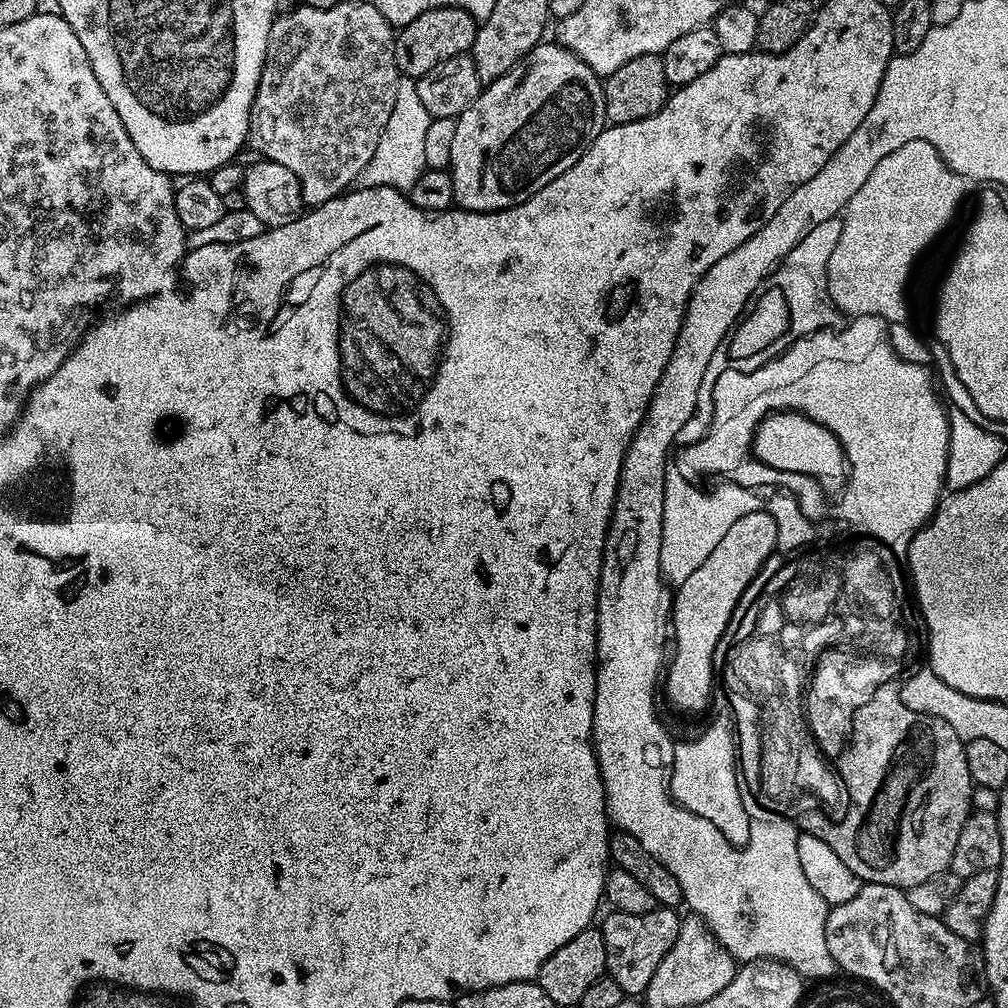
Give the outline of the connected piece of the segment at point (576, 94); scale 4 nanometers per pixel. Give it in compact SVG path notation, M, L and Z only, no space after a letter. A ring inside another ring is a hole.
M559 42L548 43L536 44L534 50L530 50L530 54L521 58L506 74L502 74L502 78L498 78L492 84L483 85L478 98L474 98L472 105L461 116L456 117L454 143L450 149L450 171L454 182L456 204L465 212L501 212L503 208L513 208L526 202L534 194L538 194L538 190L542 190L550 182L554 182L554 178L558 178L558 174L570 170L570 166L574 166L574 162L578 162L578 158L582 158L586 154L586 150L592 145L594 138L598 138L600 131L606 127L604 85L601 77L597 76L594 70L590 70L590 66L586 66L586 62L582 62Z

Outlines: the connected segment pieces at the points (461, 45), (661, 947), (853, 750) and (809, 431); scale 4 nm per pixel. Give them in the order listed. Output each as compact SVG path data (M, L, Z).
M435 8L426 10L426 14L418 14L414 22L403 25L395 33L396 69L400 71L401 77L419 78L422 74L430 74L430 70L446 62L446 58L471 53L477 27L477 20L461 8Z
M657 907L650 914L622 914L612 910L607 913L604 924L599 925L602 938L606 942L606 974L624 991L625 997L640 998L658 970L658 962L666 958L674 938L678 938L681 913L675 908Z
M893 684L874 690L872 704L857 714L856 724L852 747L839 755L844 759L842 775L851 789L853 803L847 819L841 824L830 825L828 819L819 814L806 813L799 827L811 836L823 838L830 850L834 850L862 882L907 890L947 873L952 867L954 846L958 846L958 834L962 834L966 818L974 811L974 785L966 762L965 741L954 734L950 722L908 709L906 702L902 702L899 687Z
M782 411L765 417L752 437L756 451L764 461L776 464L778 470L802 472L806 478L814 478L828 490L839 491L847 483L847 456L832 431L824 432L803 413Z

